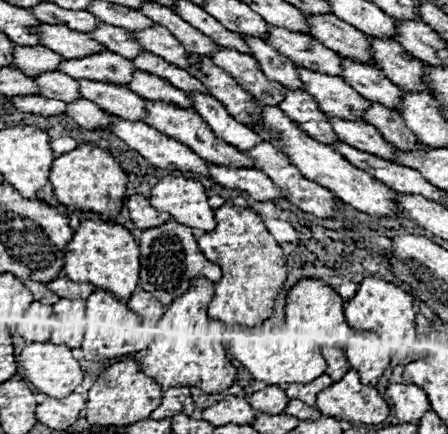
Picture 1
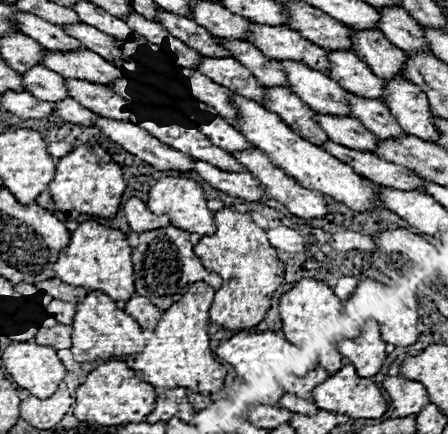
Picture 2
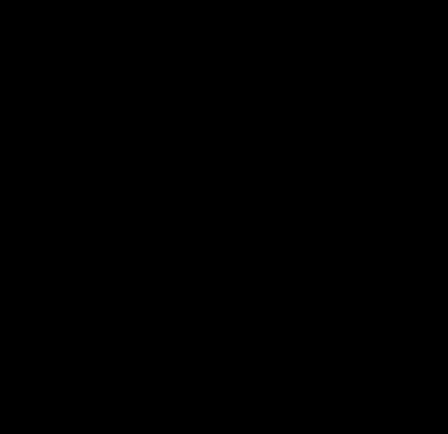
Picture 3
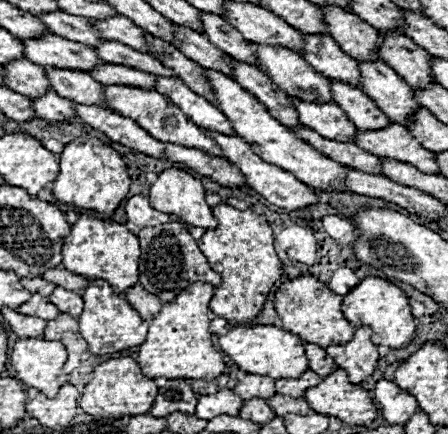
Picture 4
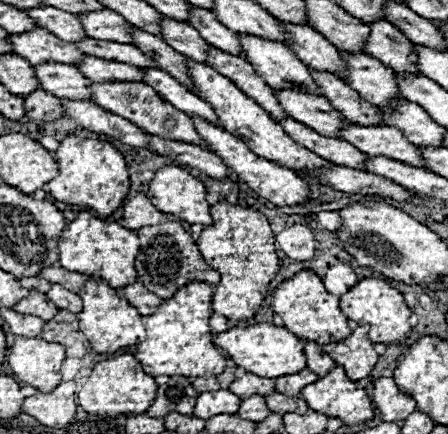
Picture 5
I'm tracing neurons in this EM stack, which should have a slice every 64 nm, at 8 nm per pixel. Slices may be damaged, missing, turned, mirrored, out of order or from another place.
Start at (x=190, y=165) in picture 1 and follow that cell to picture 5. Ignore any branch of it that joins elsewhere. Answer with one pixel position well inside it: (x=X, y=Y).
(x=86, y=114)

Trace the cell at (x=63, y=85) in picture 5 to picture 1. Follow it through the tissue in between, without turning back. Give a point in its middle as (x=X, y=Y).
(x=117, y=100)

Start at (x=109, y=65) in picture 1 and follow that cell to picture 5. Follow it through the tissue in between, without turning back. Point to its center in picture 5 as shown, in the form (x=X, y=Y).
(x=40, y=45)

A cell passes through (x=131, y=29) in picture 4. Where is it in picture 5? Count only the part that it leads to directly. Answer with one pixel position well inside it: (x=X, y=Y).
(x=106, y=25)

